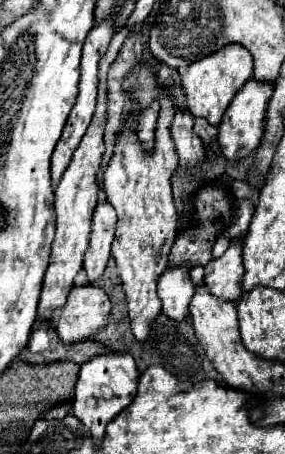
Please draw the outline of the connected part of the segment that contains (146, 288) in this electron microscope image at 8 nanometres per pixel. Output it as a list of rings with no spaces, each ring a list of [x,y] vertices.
[[[137,64],[131,74],[125,78],[125,88],[131,92],[131,106],[147,106],[153,100],[159,100],[161,114],[155,132],[153,154],[147,154],[137,140],[135,132],[123,128],[117,134],[115,154],[109,162],[109,168],[103,174],[103,190],[107,200],[117,210],[117,232],[111,246],[111,254],[117,262],[117,270],[123,280],[123,290],[127,296],[127,308],[131,318],[131,330],[137,340],[147,340],[149,328],[161,312],[161,300],[157,296],[157,280],[167,268],[169,248],[177,234],[177,210],[171,194],[171,174],[175,172],[175,142],[171,140],[169,126],[175,114],[175,100],[167,90],[157,86],[155,72],[147,64]]]

